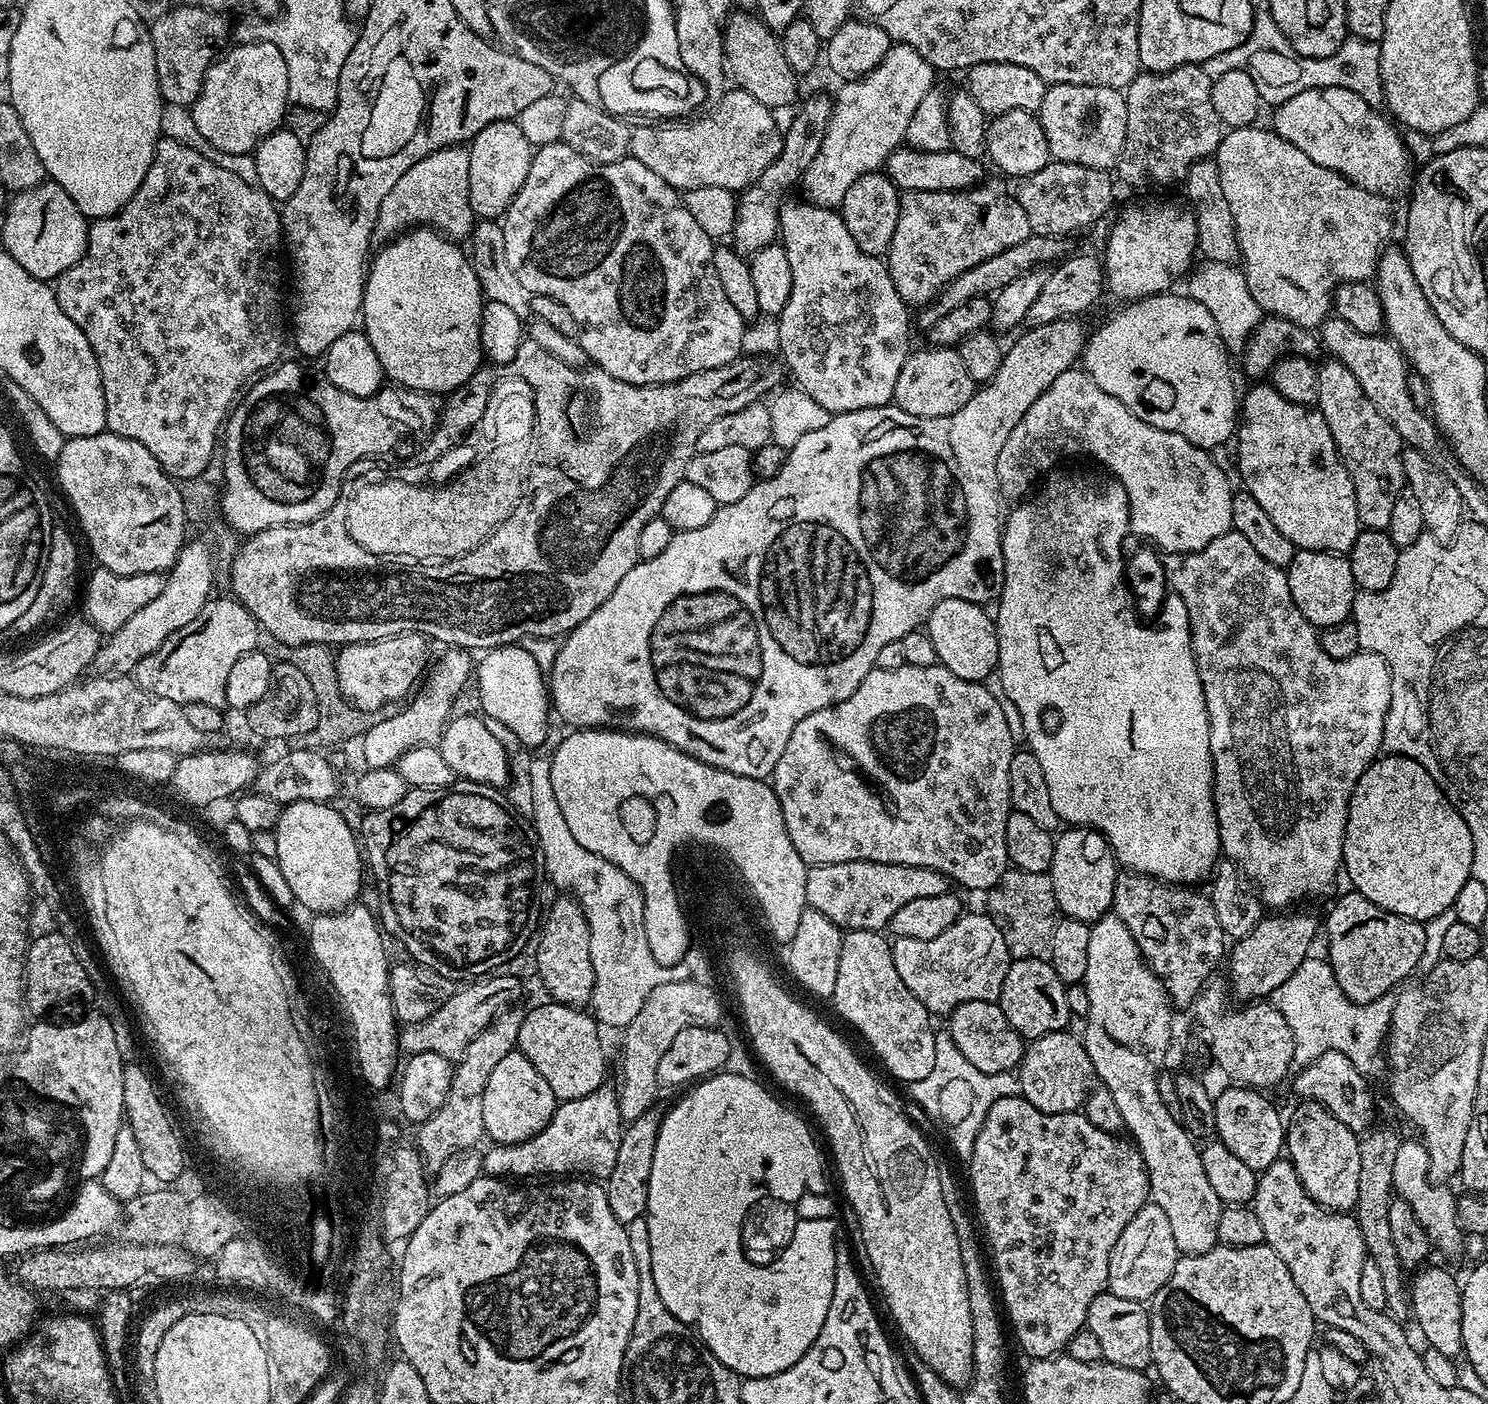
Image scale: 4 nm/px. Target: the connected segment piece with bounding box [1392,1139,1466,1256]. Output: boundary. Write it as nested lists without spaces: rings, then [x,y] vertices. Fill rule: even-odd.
[[[1405,1139],[1398,1146],[1398,1155],[1394,1157],[1394,1178],[1392,1186],[1395,1195],[1406,1201],[1410,1210],[1418,1216],[1418,1222],[1426,1230],[1429,1240],[1437,1249],[1440,1248],[1446,1255],[1452,1256],[1464,1244],[1465,1233],[1460,1227],[1460,1220],[1456,1217],[1457,1193],[1452,1193],[1448,1186],[1443,1183],[1434,1182],[1428,1177],[1430,1170],[1430,1158],[1428,1151],[1424,1149],[1419,1139]]]

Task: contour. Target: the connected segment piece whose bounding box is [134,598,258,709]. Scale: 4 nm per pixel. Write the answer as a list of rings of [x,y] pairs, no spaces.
[[[227,598],[228,600],[209,599],[206,606],[202,606],[202,614],[198,618],[193,618],[191,622],[186,622],[182,630],[174,630],[154,654],[142,658],[138,662],[134,679],[136,683],[141,684],[150,694],[158,698],[170,698],[170,702],[178,705],[186,705],[190,702],[203,702],[206,706],[214,706],[223,709],[226,705],[226,678],[230,678],[230,669],[233,668],[234,662],[244,652],[257,651],[256,632],[258,625],[254,617],[240,605],[239,600]]]

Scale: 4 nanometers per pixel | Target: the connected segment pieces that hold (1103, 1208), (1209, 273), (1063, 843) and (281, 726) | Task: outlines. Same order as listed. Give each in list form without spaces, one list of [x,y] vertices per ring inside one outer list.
[[[1019,1095],[998,1098],[998,1102],[994,1102],[994,1106],[990,1106],[990,1110],[976,1134],[976,1141],[972,1146],[972,1154],[967,1164],[968,1180],[972,1183],[972,1200],[976,1203],[974,1212],[978,1220],[978,1215],[980,1215],[980,1220],[984,1223],[982,1236],[986,1241],[987,1251],[988,1248],[992,1251],[992,1264],[996,1267],[994,1280],[995,1283],[996,1280],[1000,1283],[998,1296],[1002,1301],[1002,1308],[1006,1313],[1011,1335],[1012,1332],[1016,1335],[1021,1350],[1032,1360],[1045,1360],[1051,1356],[1059,1356],[1067,1349],[1070,1338],[1074,1338],[1074,1334],[1078,1334],[1078,1330],[1086,1327],[1090,1302],[1094,1302],[1094,1298],[1098,1298],[1098,1294],[1102,1294],[1107,1289],[1110,1254],[1114,1250],[1114,1242],[1118,1242],[1118,1238],[1122,1238],[1122,1230],[1126,1230],[1126,1226],[1130,1226],[1130,1218],[1134,1218],[1134,1214],[1138,1214],[1138,1210],[1142,1210],[1145,1204],[1149,1203],[1146,1162],[1142,1158],[1139,1148],[1131,1139],[1106,1130],[1098,1130],[1098,1126],[1091,1124],[1080,1112],[1046,1114],[1038,1111],[1034,1106],[1030,1106],[1030,1102],[1026,1102],[1024,1097]]]
[[[1201,259],[1191,269],[1187,280],[1187,295],[1193,300],[1202,302],[1202,306],[1210,310],[1210,318],[1214,318],[1214,326],[1218,326],[1218,334],[1222,334],[1222,342],[1228,347],[1229,353],[1243,353],[1253,330],[1262,319],[1258,302],[1254,302],[1254,294],[1250,294],[1250,286],[1246,286],[1243,271],[1235,265]]]
[[[1068,826],[1059,835],[1055,837],[1050,869],[1057,909],[1069,920],[1081,920],[1091,925],[1109,915],[1114,898],[1114,882],[1118,875],[1116,853],[1101,832],[1094,828]]]
[[[277,663],[272,669],[270,690],[246,710],[248,728],[264,740],[296,740],[308,736],[320,726],[321,702],[317,685],[296,664]]]

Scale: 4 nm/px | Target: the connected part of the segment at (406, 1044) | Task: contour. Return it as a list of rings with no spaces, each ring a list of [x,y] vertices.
[[[504,974],[493,975],[487,981],[489,984],[484,988],[485,996],[480,996],[480,988],[476,985],[479,983],[465,983],[463,986],[457,987],[460,989],[445,1004],[437,1003],[434,1014],[430,1014],[430,1018],[426,1018],[421,1024],[403,1025],[398,1032],[399,1047],[403,1051],[405,1048],[408,1056],[433,1052],[442,1054],[447,1060],[459,1061],[466,1046],[470,1046],[470,1042],[474,1042],[474,1038],[478,1038],[478,1034],[482,1034],[482,1030],[486,1030],[486,1026],[499,1012],[503,1012],[515,1001],[512,999],[515,998],[516,991],[520,988],[519,978],[500,975]]]

